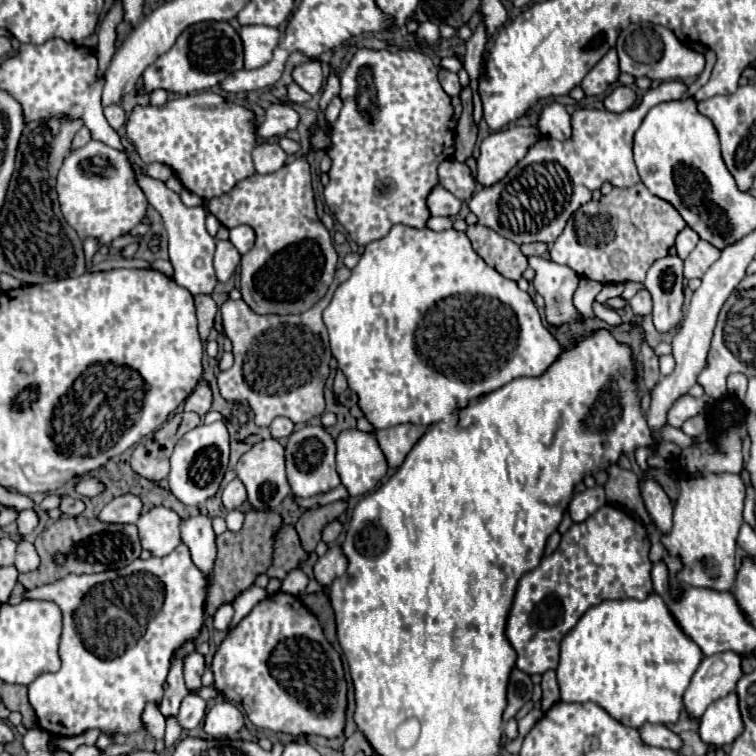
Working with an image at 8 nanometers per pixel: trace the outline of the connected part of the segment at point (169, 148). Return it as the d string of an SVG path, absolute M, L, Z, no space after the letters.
M199 92L191 96L173 98L163 106L137 106L127 120L127 138L133 142L139 158L145 164L161 162L169 166L181 180L185 190L201 196L203 200L223 196L225 192L231 192L241 180L255 174L251 158L251 152L257 146L255 114L239 104L227 102L215 92Z

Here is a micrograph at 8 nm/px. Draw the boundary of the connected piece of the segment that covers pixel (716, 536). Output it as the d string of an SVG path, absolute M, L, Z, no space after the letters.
M693 474L681 480L681 496L673 512L673 528L669 536L661 536L669 554L677 554L683 560L683 570L679 572L679 582L691 586L703 586L711 590L731 590L735 580L735 546L739 526L743 522L743 500L745 486L737 474Z

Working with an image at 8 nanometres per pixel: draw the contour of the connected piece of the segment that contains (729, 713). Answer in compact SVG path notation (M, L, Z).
M735 692L713 702L705 710L701 718L701 726L699 726L701 740L717 748L731 744L741 732L743 732L743 722L741 722Z

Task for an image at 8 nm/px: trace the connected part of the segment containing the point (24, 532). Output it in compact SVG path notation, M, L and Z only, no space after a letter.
M25 510L25 512L19 512L19 518L17 518L17 530L19 530L19 536L29 536L35 526L37 526L39 518L35 514L35 510Z

